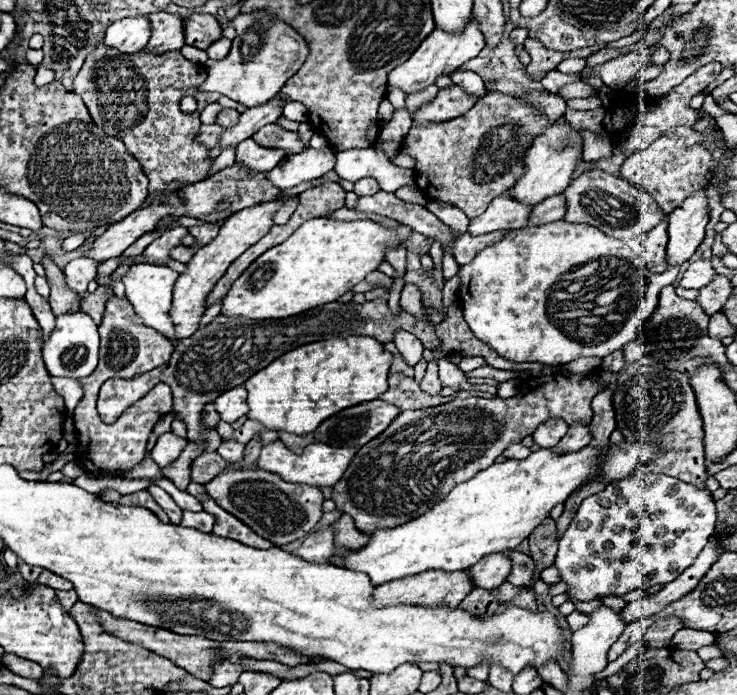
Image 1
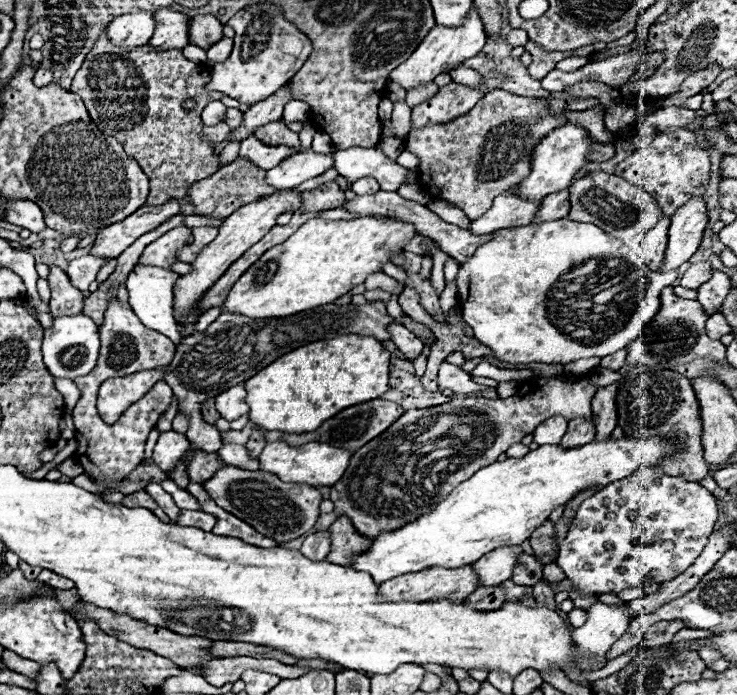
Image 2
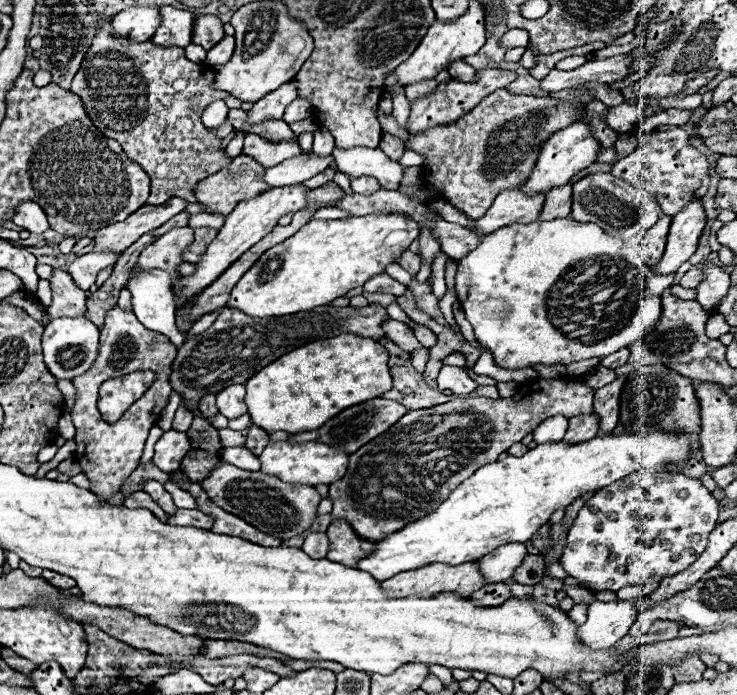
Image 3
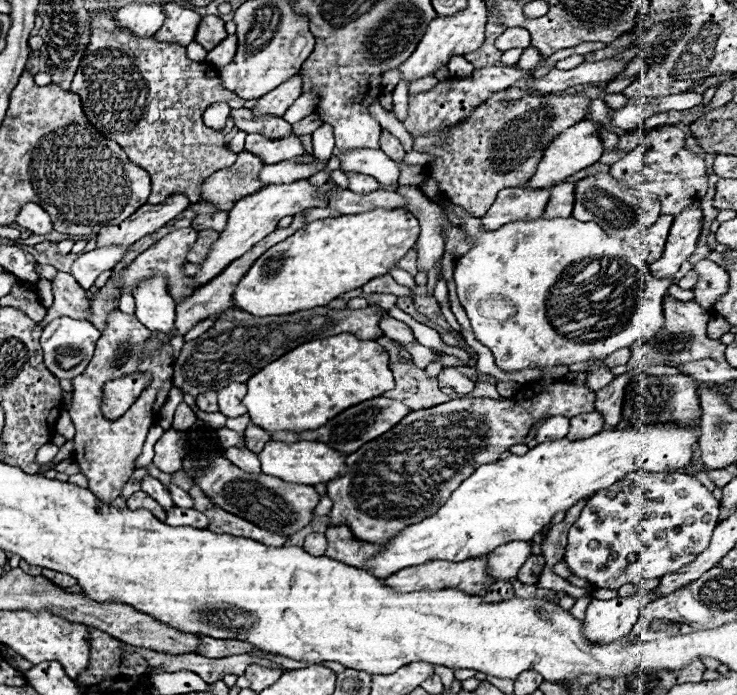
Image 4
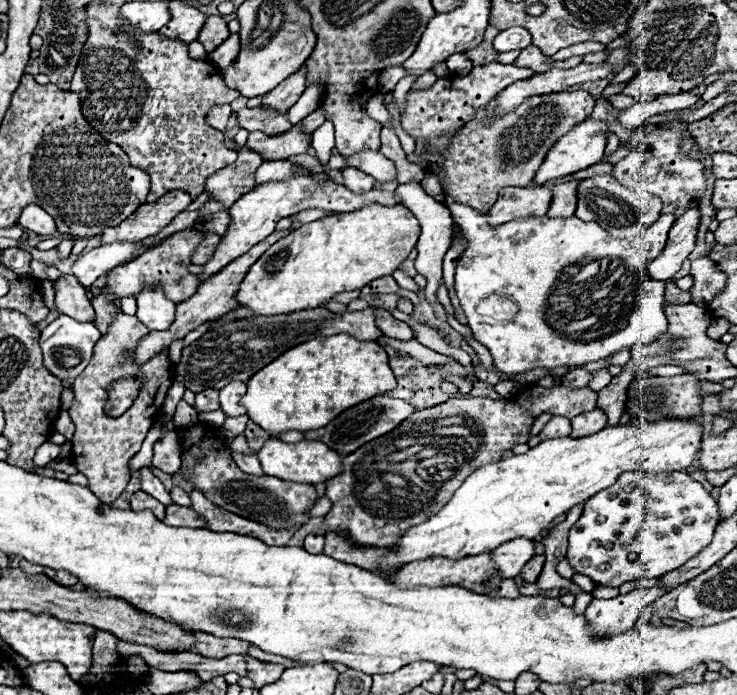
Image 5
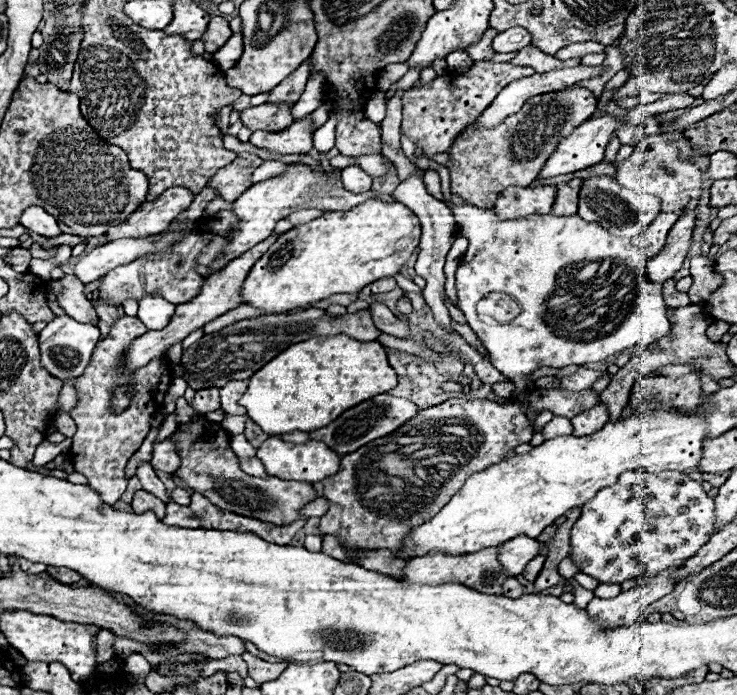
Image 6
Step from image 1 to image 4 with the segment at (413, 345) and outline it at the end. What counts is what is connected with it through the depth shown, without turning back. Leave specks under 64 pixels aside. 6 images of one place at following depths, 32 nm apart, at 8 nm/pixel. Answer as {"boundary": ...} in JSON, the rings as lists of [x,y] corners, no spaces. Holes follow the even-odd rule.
{"boundary":[[[388,314],[382,316],[380,328],[384,330],[384,336],[388,336],[390,340],[394,340],[394,342],[398,342],[398,344],[402,344],[402,346],[416,344],[416,338],[414,338],[412,330],[410,330],[404,322],[398,322],[398,320],[390,318]]]}

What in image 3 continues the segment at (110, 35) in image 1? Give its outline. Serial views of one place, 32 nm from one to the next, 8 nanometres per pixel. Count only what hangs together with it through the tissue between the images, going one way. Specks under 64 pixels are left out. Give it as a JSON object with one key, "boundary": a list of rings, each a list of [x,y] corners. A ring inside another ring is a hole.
{"boundary":[[[132,6],[112,18],[112,36],[128,36],[128,42],[144,42],[152,38],[158,26],[158,8]]]}

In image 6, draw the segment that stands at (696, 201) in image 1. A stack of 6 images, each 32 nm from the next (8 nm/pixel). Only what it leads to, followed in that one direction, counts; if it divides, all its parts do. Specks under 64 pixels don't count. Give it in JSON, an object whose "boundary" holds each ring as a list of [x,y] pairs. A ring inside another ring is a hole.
{"boundary":[[[694,210],[680,216],[678,222],[672,226],[672,232],[668,234],[662,252],[652,260],[648,260],[648,276],[652,282],[666,282],[674,278],[674,274],[682,268],[682,262],[686,260],[692,246],[694,226],[696,226]]]}

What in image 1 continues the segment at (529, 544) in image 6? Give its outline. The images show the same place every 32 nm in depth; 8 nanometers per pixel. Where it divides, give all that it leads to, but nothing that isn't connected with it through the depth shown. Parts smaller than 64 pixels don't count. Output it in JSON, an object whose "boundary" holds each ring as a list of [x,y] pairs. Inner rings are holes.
{"boundary":[[[498,552],[498,554],[492,554],[492,556],[482,558],[468,572],[472,576],[474,588],[494,590],[494,588],[498,588],[506,580],[508,570],[510,570],[508,558],[504,556],[504,552]]]}

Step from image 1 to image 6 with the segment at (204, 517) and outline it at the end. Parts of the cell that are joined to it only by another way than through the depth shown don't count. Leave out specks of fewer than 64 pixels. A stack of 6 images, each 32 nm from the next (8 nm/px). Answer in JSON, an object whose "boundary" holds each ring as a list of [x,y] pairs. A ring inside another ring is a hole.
{"boundary":[[[170,502],[166,506],[166,518],[162,520],[168,526],[190,526],[190,528],[200,528],[200,520],[194,516],[194,512],[188,506],[180,506]]]}

